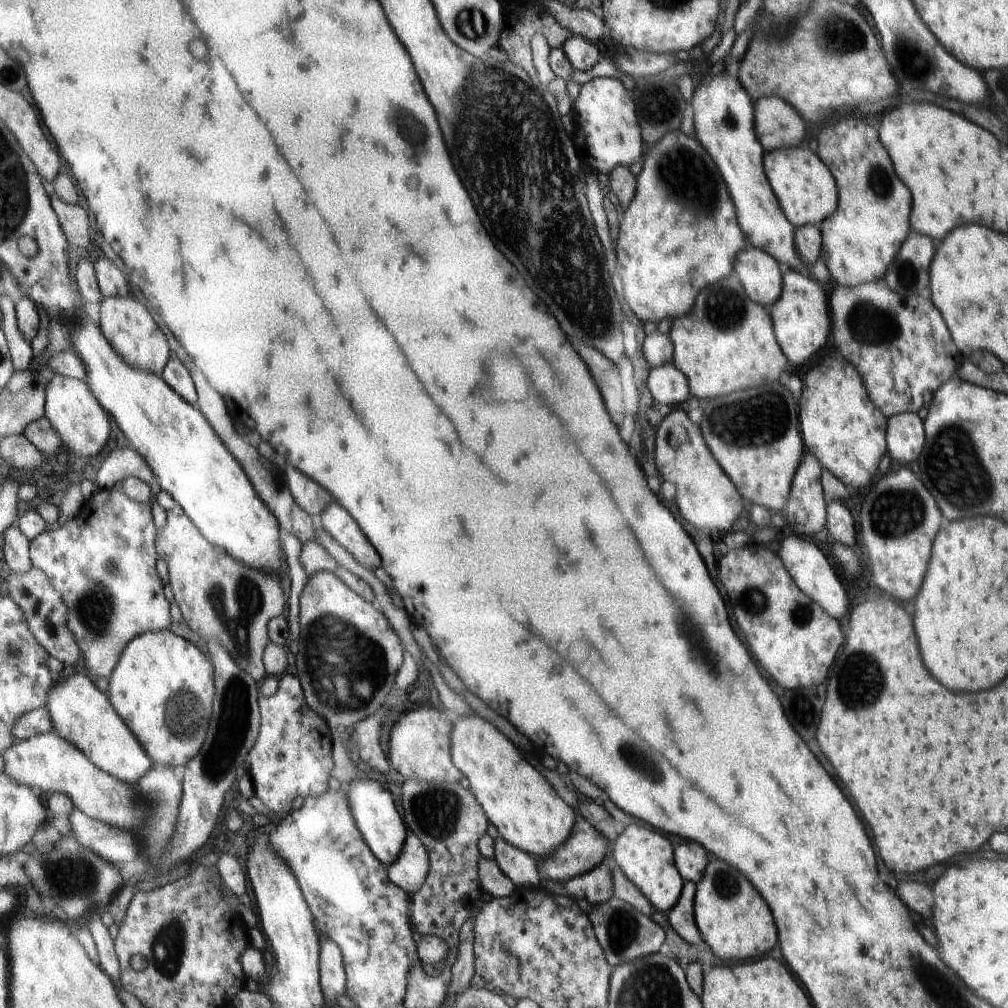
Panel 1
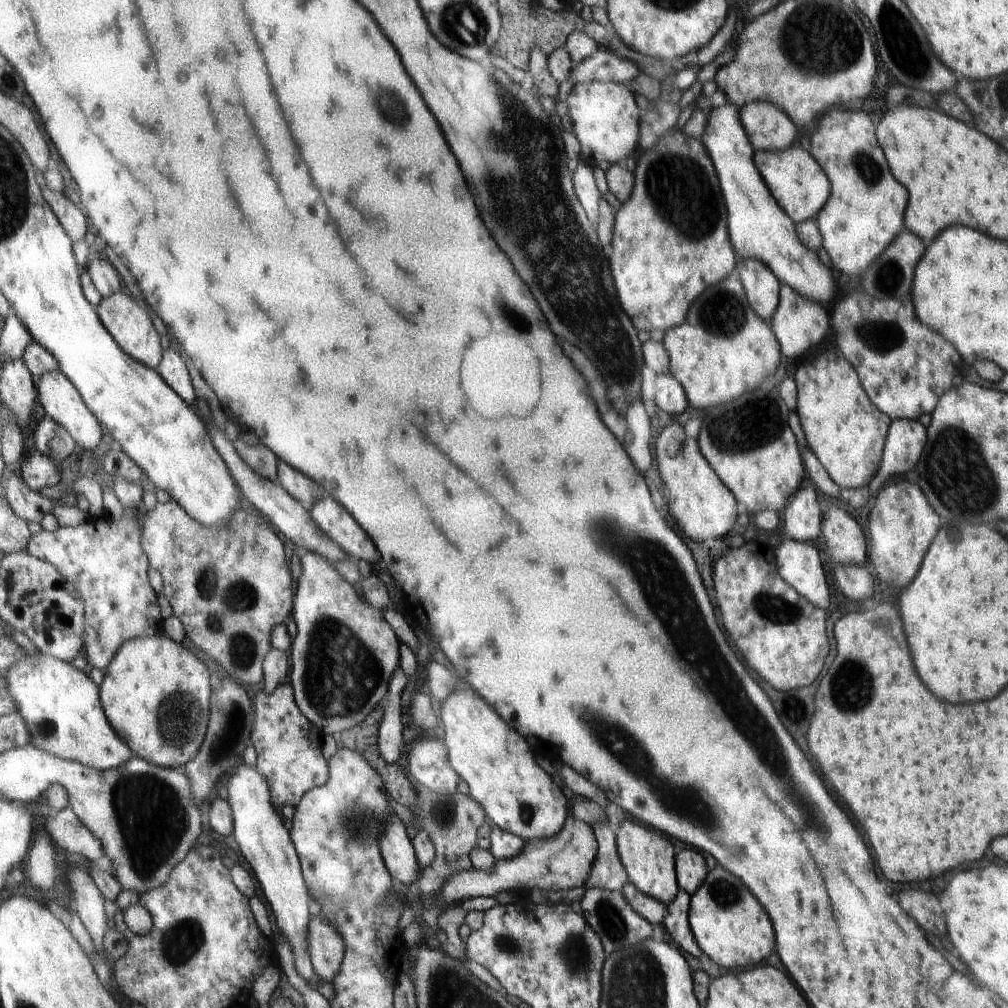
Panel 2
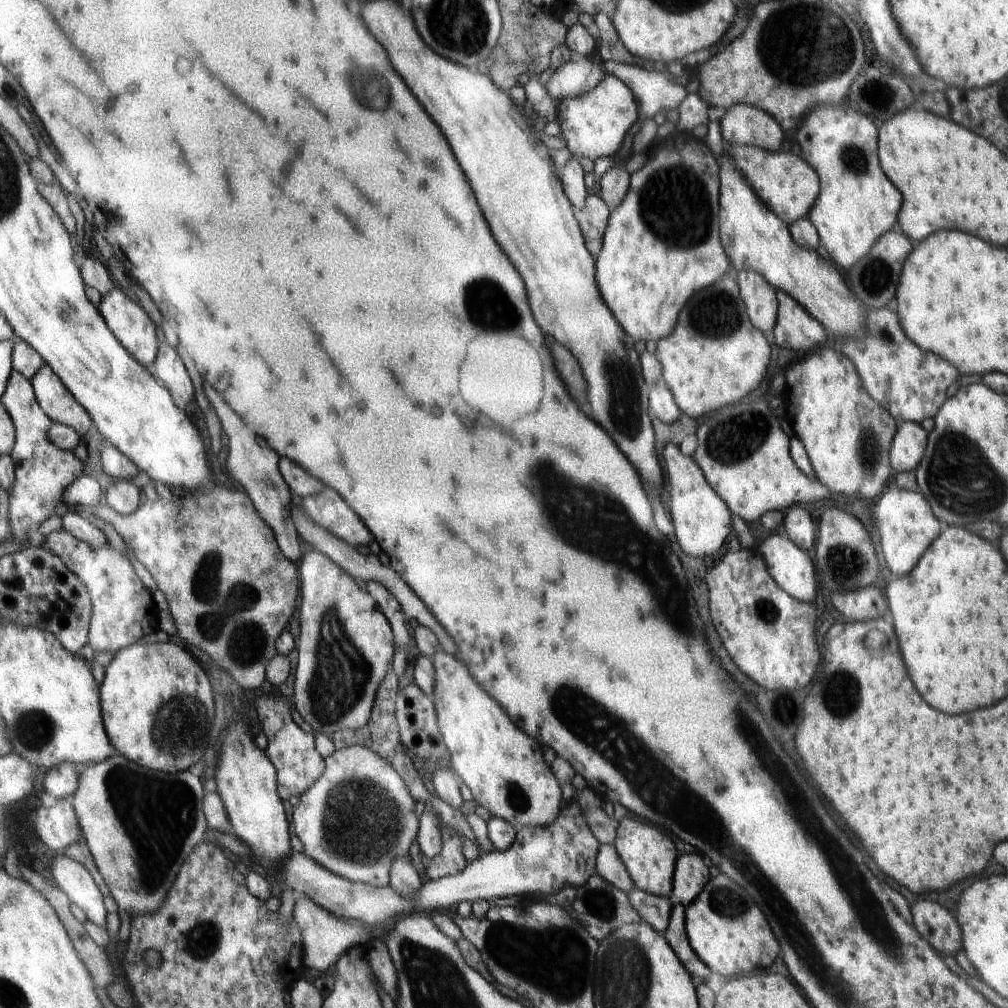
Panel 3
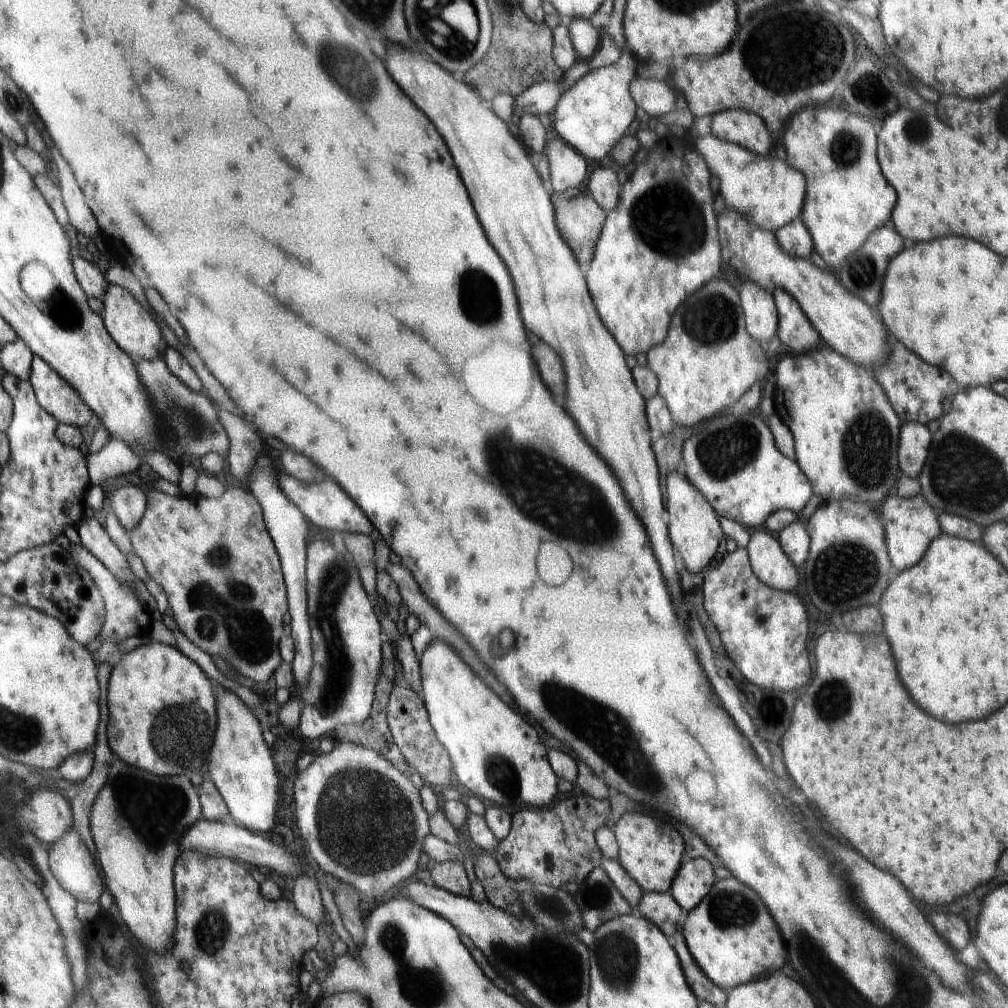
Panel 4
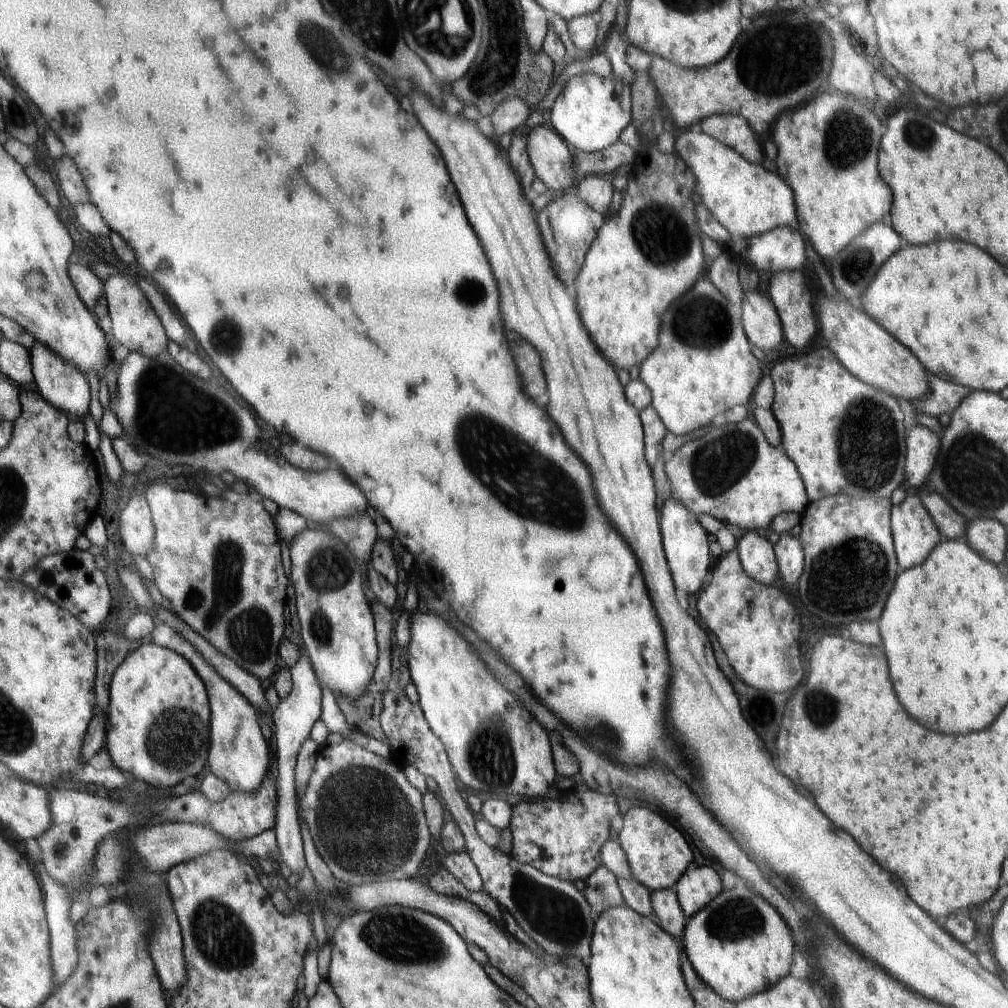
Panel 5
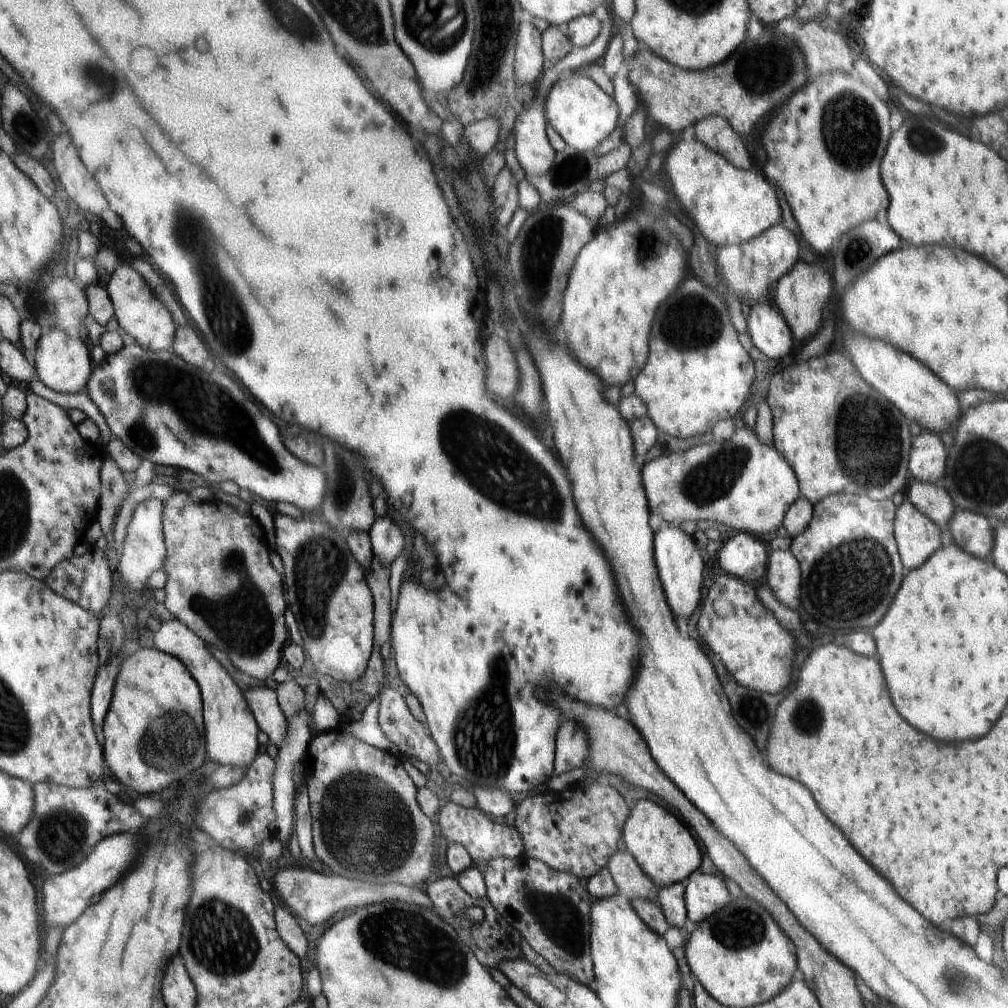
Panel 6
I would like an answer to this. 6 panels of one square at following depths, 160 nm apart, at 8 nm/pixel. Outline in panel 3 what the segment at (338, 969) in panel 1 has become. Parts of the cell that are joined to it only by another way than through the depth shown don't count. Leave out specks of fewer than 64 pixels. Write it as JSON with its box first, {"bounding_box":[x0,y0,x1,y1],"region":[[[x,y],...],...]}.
{"bounding_box":[293,895,366,973],"region":[[[303,895],[297,896],[295,900],[293,919],[299,926],[301,941],[304,939],[303,962],[310,969],[326,970],[326,973],[333,970],[342,952],[346,953],[348,948],[360,945],[362,938],[366,936],[366,928],[362,928],[360,924],[346,924],[338,920],[330,911],[326,912],[325,907]]]}

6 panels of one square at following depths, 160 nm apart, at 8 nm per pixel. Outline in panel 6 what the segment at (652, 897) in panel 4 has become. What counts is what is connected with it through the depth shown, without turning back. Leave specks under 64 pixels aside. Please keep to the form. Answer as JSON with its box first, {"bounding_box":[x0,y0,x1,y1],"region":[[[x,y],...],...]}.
{"bounding_box":[656,882,688,928],"region":[[[686,882],[659,888],[656,902],[662,909],[668,924],[675,928],[685,927],[688,907],[685,905]]]}

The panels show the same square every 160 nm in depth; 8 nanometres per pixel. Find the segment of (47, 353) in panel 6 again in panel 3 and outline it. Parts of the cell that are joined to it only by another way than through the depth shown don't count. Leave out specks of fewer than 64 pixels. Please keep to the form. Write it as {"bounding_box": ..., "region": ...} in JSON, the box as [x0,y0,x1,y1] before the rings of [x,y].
{"bounding_box":[32,363,96,434],"region":[[[48,363],[32,381],[37,392],[38,402],[54,421],[74,427],[80,434],[88,433],[96,423],[90,411],[82,406],[73,391],[58,376]]]}

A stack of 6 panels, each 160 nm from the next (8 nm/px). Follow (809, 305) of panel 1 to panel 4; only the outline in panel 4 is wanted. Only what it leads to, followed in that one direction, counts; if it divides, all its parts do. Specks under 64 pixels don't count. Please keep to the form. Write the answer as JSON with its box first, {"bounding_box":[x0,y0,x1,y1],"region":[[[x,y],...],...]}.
{"bounding_box":[774,289,821,354],"region":[[[777,289],[774,294],[778,310],[782,310],[782,330],[778,330],[782,344],[796,354],[816,348],[821,334],[816,332],[797,299],[787,290]]]}

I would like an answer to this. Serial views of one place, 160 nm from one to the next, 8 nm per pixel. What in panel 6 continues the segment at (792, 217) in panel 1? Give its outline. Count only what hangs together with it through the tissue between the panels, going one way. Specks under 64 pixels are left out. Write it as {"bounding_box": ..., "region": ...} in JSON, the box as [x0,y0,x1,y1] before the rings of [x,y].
{"bounding_box":[662,139,782,249],"region":[[[683,139],[674,142],[674,146],[668,148],[662,166],[663,176],[669,183],[667,188],[683,216],[678,221],[682,225],[689,223],[693,233],[695,229],[698,230],[717,249],[726,245],[748,242],[772,228],[774,224],[780,223],[782,212],[780,212],[774,185],[753,170],[742,170],[730,164],[722,155],[698,139],[690,140],[690,142]]]}

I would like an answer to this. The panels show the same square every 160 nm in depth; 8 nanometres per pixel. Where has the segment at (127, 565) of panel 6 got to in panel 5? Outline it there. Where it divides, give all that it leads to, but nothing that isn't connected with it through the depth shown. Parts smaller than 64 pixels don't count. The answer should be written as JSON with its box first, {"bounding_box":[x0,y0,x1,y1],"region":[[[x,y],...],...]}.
{"bounding_box":[120,491,155,560],"region":[[[133,491],[128,506],[121,513],[120,526],[125,548],[133,556],[148,560],[155,544],[155,526],[147,493],[139,495]]]}

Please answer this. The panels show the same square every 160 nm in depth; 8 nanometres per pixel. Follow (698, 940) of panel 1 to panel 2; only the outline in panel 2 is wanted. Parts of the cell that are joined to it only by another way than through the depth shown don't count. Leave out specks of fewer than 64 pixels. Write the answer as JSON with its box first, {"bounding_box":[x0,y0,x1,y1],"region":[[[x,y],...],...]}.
{"bounding_box":[664,891,730,979],"region":[[[682,891],[682,894],[677,894],[678,898],[667,905],[667,913],[664,917],[664,926],[666,932],[670,935],[671,940],[680,948],[680,950],[690,954],[696,960],[701,960],[702,971],[707,972],[712,979],[715,979],[720,974],[726,974],[730,970],[721,966],[714,966],[712,962],[708,962],[708,957],[702,952],[698,946],[694,935],[692,934],[689,923],[689,910],[691,896]]]}

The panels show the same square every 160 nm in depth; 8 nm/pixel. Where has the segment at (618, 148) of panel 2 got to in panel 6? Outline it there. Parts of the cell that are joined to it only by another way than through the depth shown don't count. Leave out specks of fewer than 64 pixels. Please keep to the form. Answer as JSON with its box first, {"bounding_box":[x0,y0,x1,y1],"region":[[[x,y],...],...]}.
{"bounding_box":[548,71,620,152],"region":[[[583,71],[572,72],[551,86],[548,98],[549,123],[565,144],[577,152],[592,150],[620,124],[620,108],[616,108],[616,103]]]}

